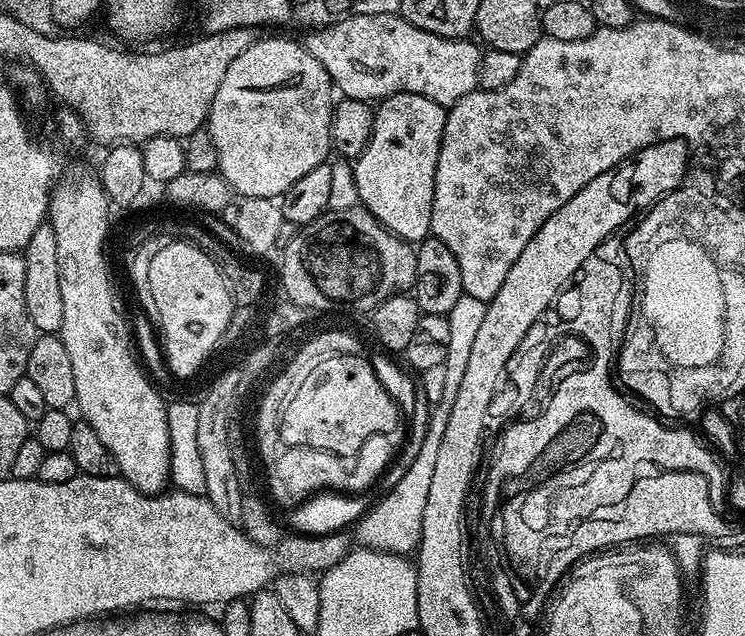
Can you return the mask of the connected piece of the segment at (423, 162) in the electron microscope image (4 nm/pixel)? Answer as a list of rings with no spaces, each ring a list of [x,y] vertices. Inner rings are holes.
[[[409,92],[389,96],[375,109],[372,136],[368,140],[366,150],[361,156],[355,157],[354,169],[360,195],[359,203],[367,208],[381,226],[388,228],[404,241],[419,242],[429,239],[432,230],[436,167],[447,117],[445,105],[430,102],[430,98],[422,98]]]

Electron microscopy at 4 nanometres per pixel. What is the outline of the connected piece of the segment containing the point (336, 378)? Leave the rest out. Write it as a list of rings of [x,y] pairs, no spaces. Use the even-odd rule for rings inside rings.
[[[363,355],[327,357],[305,372],[305,382],[286,407],[282,417],[281,436],[289,448],[302,446],[339,456],[350,456],[366,438],[397,430],[398,409],[390,394],[375,376]]]

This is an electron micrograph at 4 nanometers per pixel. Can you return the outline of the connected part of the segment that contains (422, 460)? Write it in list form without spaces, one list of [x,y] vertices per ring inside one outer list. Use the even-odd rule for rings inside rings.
[[[462,295],[454,302],[454,310],[447,314],[450,322],[450,346],[446,350],[444,369],[446,379],[442,390],[442,398],[431,405],[432,413],[428,416],[428,425],[424,428],[424,437],[420,440],[420,449],[416,457],[408,464],[408,469],[400,476],[400,481],[377,502],[372,504],[359,521],[359,543],[365,548],[373,548],[378,552],[395,552],[408,554],[420,543],[422,534],[422,510],[426,510],[426,498],[430,495],[430,478],[434,478],[434,465],[438,459],[438,446],[442,446],[442,434],[446,434],[446,422],[450,418],[450,409],[454,406],[454,397],[458,394],[458,382],[466,371],[466,362],[470,358],[470,350],[478,329],[488,309],[485,301],[473,296]]]

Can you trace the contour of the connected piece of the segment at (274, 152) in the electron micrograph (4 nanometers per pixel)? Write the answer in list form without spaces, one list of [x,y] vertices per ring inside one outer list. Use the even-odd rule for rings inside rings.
[[[276,34],[269,36],[272,36],[269,40],[257,39],[256,43],[246,50],[242,50],[242,54],[238,54],[238,58],[234,58],[234,62],[230,62],[230,70],[226,70],[226,78],[222,78],[222,82],[218,86],[218,94],[214,98],[206,121],[206,131],[210,134],[210,138],[214,140],[214,146],[216,147],[216,166],[219,175],[224,177],[224,181],[232,187],[233,193],[240,198],[249,196],[254,198],[283,197],[284,192],[290,190],[290,186],[294,186],[294,182],[298,182],[298,178],[302,178],[302,174],[307,174],[309,170],[314,170],[314,166],[325,163],[329,159],[328,152],[330,156],[330,149],[332,148],[332,135],[330,134],[334,107],[334,99],[332,100],[334,85],[332,80],[318,62],[318,58],[311,56],[304,49],[303,43],[299,39],[287,40],[286,37]]]

